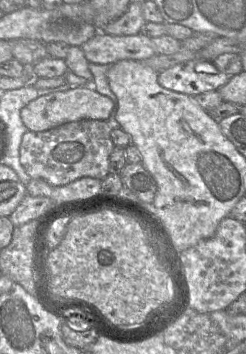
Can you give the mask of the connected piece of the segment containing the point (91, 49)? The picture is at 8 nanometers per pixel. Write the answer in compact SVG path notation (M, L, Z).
M98 32L81 47L89 62L103 65L125 59L145 60L156 54L151 38L143 33L116 36Z

